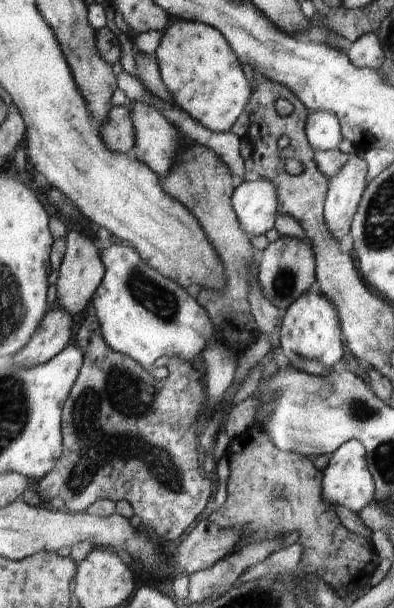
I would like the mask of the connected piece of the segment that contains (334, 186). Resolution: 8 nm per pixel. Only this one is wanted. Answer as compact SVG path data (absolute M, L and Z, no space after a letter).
M350 154L349 162L333 179L328 179L328 192L323 213L328 230L339 242L350 232L351 222L365 189L367 162L360 154Z

